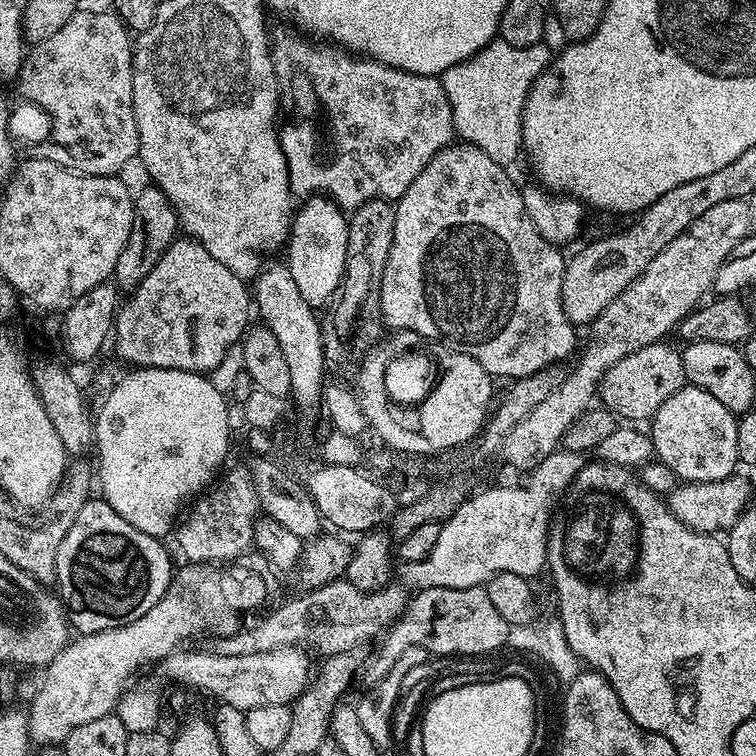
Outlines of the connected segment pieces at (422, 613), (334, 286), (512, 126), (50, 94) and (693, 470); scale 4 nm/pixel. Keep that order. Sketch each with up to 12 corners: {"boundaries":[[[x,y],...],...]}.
{"boundaries":[[[487,587],[422,589],[362,669],[376,684],[402,650],[499,653],[510,626]],[[309,196],[294,212],[286,263],[320,310],[344,277],[348,216]],[[497,38],[439,77],[455,135],[512,166],[554,58]],[[77,10],[18,85],[52,119],[47,159],[123,173],[140,150],[134,40]],[[682,387],[651,418],[655,459],[689,484],[726,479],[737,413]]]}

